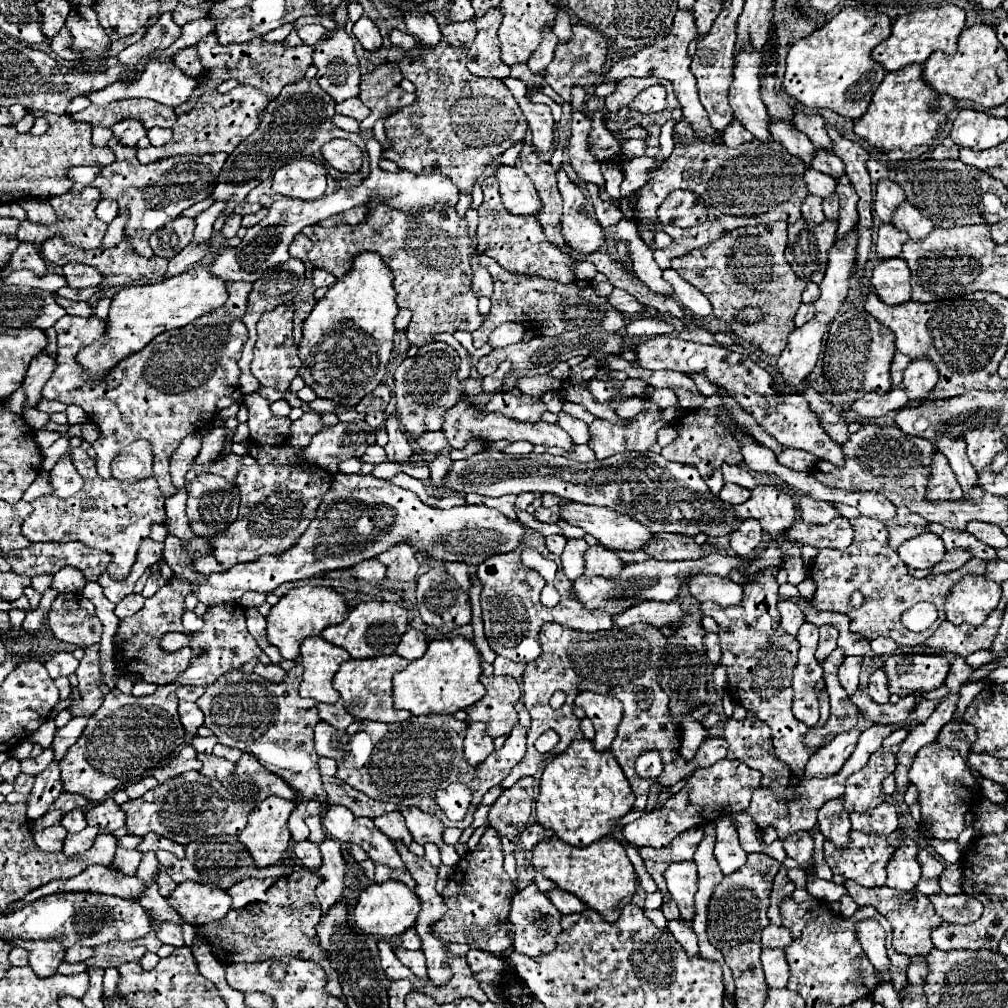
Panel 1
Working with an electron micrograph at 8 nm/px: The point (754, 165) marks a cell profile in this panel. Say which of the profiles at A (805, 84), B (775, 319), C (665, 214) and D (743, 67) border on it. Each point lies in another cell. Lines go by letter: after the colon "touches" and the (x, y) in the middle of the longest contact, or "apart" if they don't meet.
A: apart
B: touches (727, 233)
C: touches (678, 226)
D: touches (760, 140)

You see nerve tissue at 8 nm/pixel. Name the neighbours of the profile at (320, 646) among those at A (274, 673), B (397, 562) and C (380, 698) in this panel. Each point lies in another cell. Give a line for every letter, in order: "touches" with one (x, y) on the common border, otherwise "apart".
A: apart
B: apart
C: touches (334, 676)

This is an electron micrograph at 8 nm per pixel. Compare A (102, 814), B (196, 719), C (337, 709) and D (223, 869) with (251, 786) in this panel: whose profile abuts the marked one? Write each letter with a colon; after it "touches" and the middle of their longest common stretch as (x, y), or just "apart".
A: touches (125, 815)
B: apart
C: apart
D: touches (210, 836)

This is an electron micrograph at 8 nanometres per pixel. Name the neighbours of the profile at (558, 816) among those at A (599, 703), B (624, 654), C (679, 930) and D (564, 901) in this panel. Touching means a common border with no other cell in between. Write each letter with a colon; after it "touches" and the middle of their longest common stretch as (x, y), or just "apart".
A: touches (599, 749)
B: touches (625, 776)
C: apart
D: apart

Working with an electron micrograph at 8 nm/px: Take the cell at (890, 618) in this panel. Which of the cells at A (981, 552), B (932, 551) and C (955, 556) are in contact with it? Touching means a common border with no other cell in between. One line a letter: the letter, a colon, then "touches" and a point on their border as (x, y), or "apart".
A: touches (979, 558)
B: touches (902, 560)
C: touches (952, 570)

